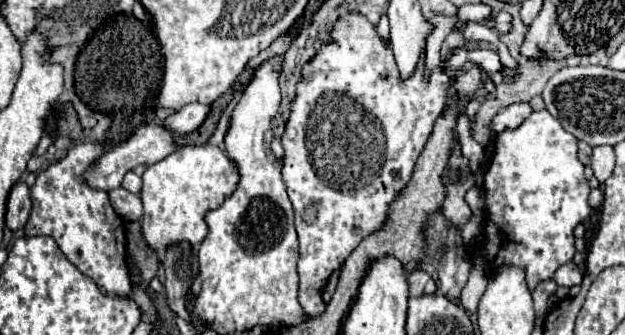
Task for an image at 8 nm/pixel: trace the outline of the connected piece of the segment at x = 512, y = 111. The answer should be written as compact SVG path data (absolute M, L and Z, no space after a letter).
M518 102L518 104L510 104L508 108L504 108L500 114L496 114L492 118L492 124L490 124L490 130L494 134L500 134L502 130L512 130L512 128L518 128L530 114L532 114L532 106L530 102Z

